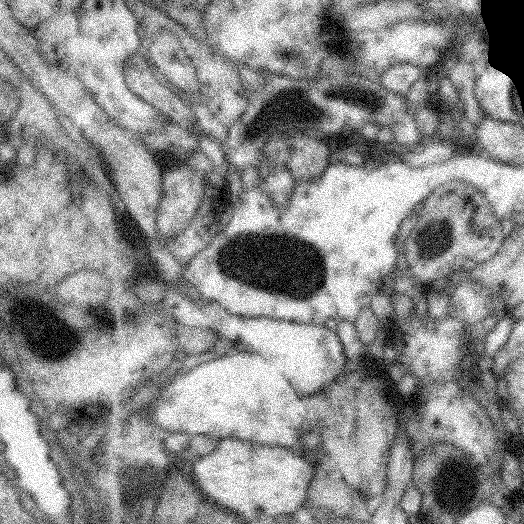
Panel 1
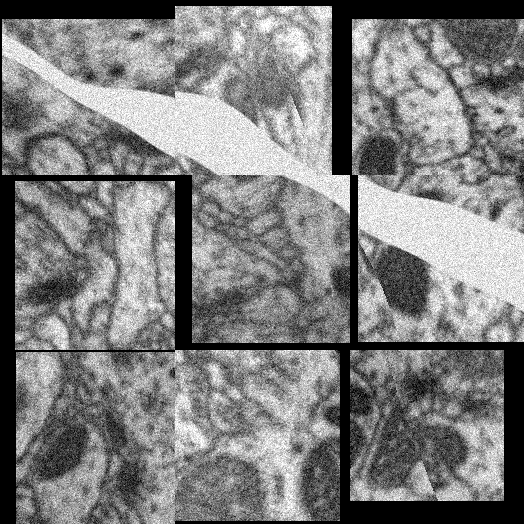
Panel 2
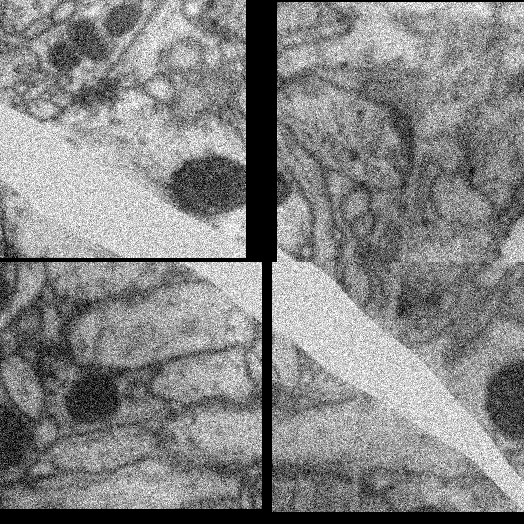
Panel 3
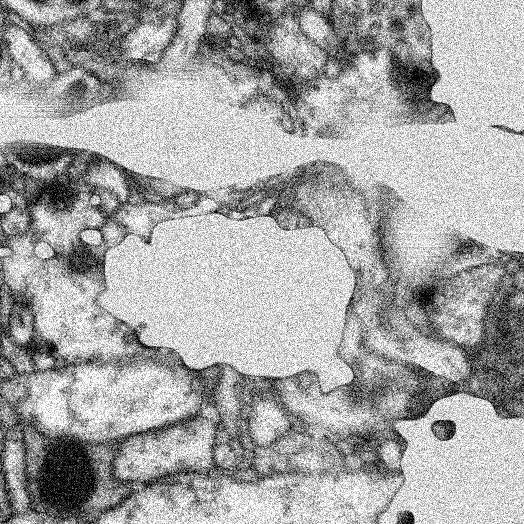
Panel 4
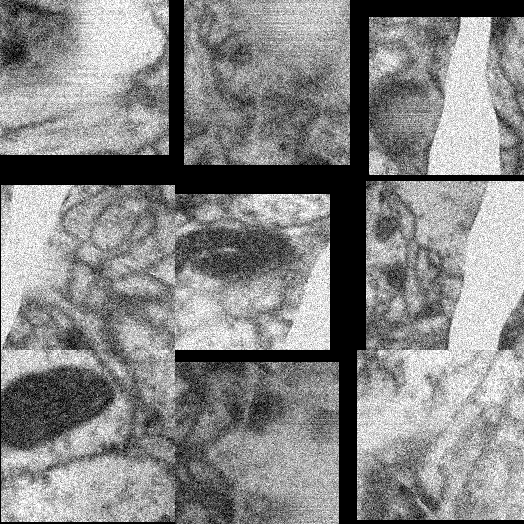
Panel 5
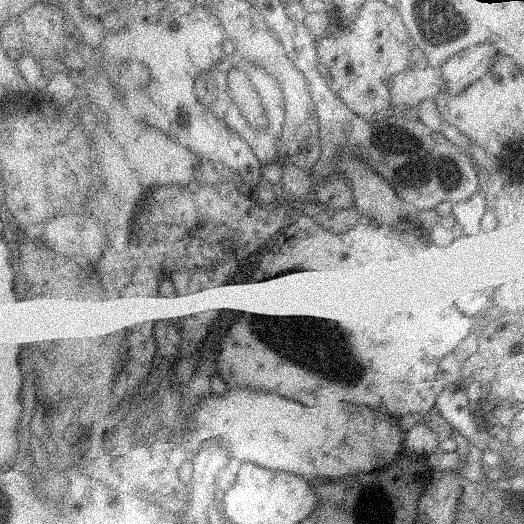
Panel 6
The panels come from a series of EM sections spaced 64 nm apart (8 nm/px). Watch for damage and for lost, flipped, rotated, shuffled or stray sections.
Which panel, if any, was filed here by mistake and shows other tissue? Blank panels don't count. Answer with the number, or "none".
2

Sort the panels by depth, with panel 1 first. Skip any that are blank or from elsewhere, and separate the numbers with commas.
1, 5, 6, 3, 4

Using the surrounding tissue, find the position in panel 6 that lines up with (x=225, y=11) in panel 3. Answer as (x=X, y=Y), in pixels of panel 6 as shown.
(x=292, y=131)

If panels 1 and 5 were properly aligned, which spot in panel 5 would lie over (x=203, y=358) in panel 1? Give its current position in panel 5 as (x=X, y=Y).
(x=154, y=447)

